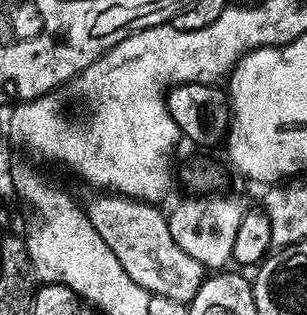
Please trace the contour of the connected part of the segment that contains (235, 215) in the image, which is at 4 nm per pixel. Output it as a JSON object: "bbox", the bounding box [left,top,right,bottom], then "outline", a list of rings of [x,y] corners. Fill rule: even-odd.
{"bbox":[167,192,246,272],"outline":[[[208,192],[203,196],[192,196],[185,202],[180,202],[173,208],[172,214],[167,215],[170,236],[174,236],[174,244],[182,248],[198,264],[202,264],[209,271],[220,272],[224,265],[232,262],[234,239],[238,233],[238,224],[242,224],[242,216],[246,203],[240,198],[231,198],[221,192]]]}

